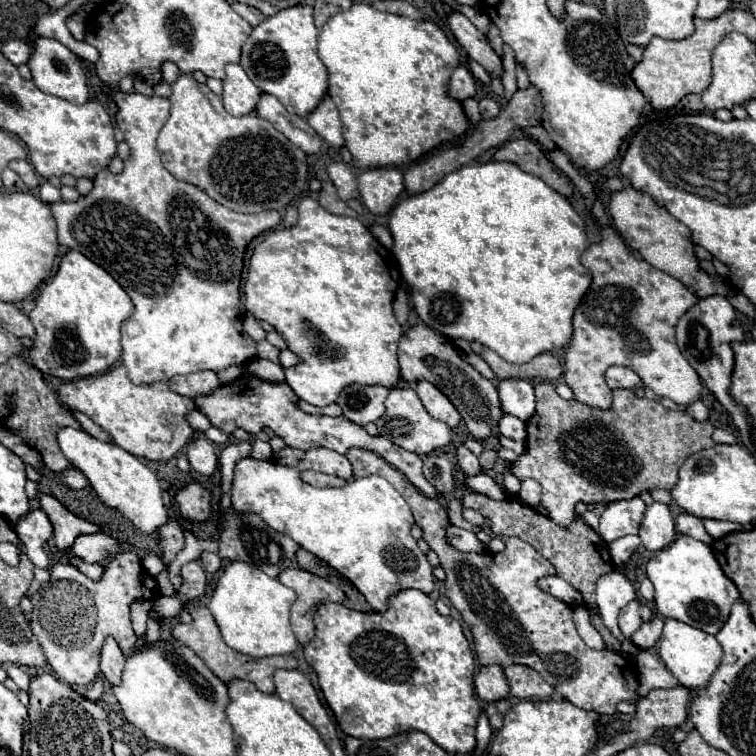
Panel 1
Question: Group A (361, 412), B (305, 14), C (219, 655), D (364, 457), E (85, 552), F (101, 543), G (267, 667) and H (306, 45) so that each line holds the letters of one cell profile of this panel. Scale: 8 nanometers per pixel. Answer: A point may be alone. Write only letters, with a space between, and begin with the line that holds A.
A
B H
C G
D
E F

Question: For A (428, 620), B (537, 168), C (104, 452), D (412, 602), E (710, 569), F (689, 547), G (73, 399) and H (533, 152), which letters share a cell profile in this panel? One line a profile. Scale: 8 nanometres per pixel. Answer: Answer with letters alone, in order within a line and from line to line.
A D
B H
C
E F
G

